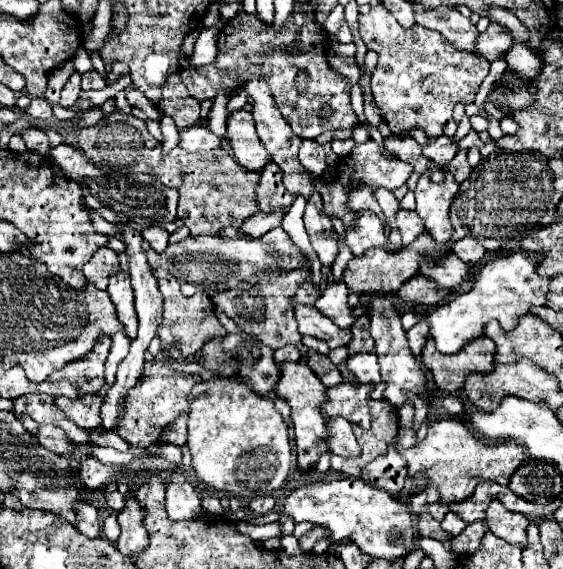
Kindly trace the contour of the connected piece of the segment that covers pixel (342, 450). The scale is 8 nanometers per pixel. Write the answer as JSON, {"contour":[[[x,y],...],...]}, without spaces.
{"contour":[[[328,418],[328,448],[332,454],[338,454],[342,458],[352,458],[360,454],[360,446],[356,442],[356,436],[352,434],[348,420]]]}

